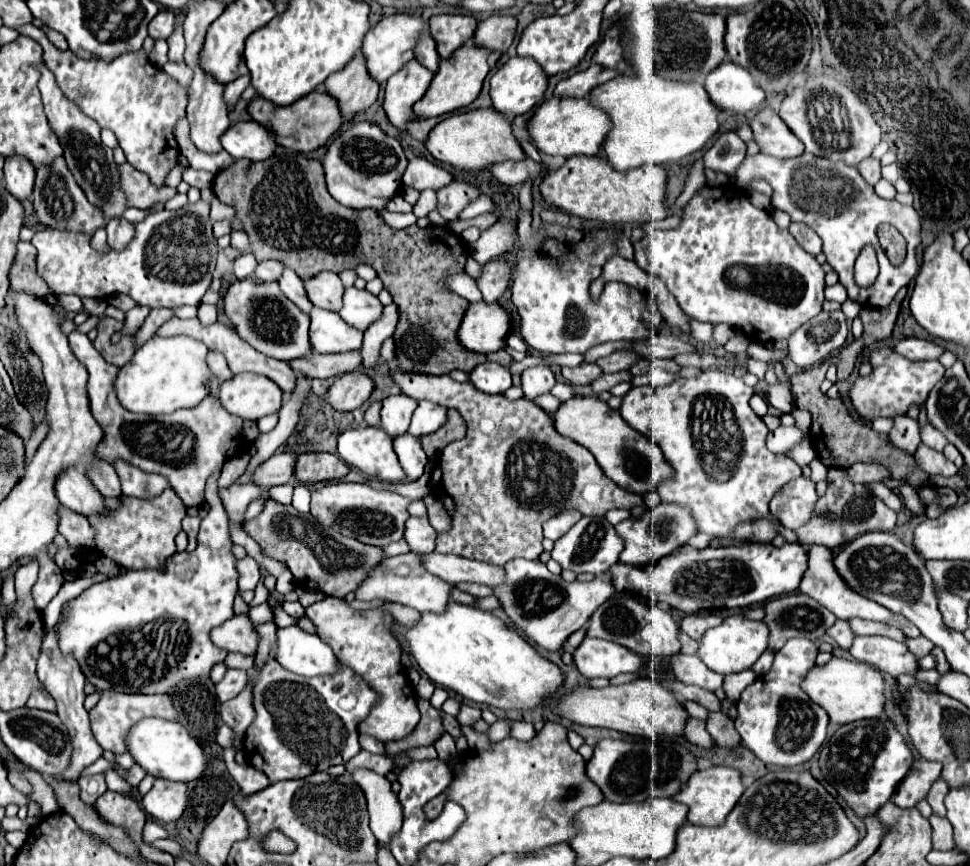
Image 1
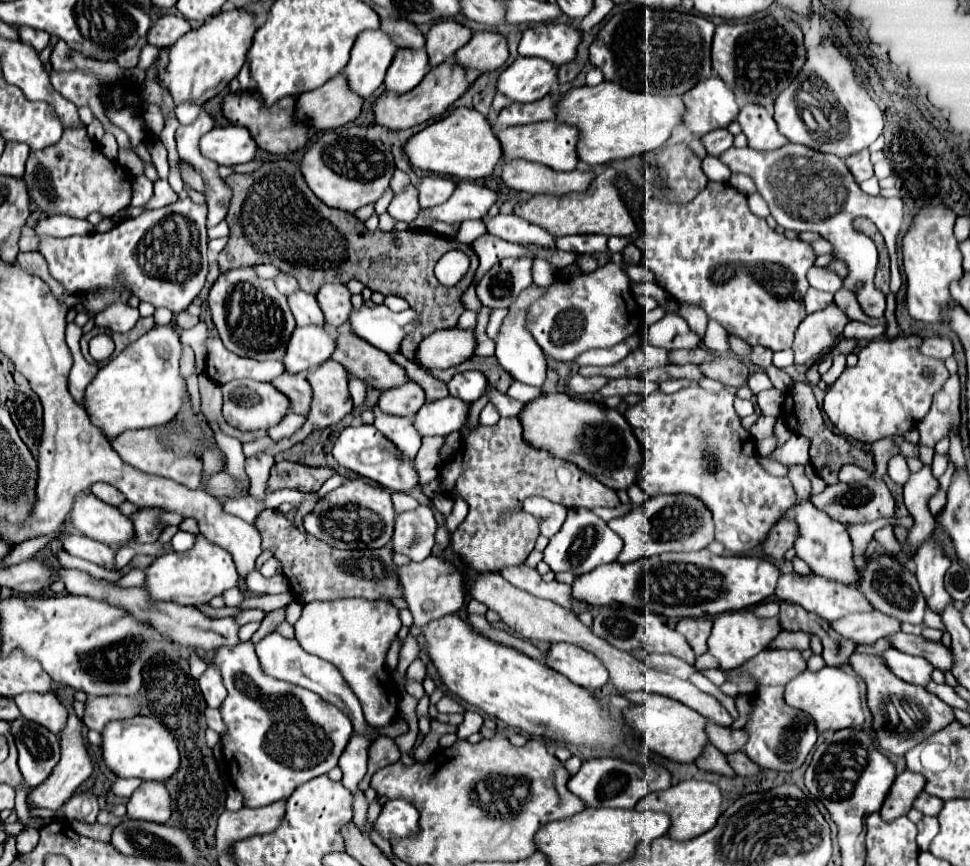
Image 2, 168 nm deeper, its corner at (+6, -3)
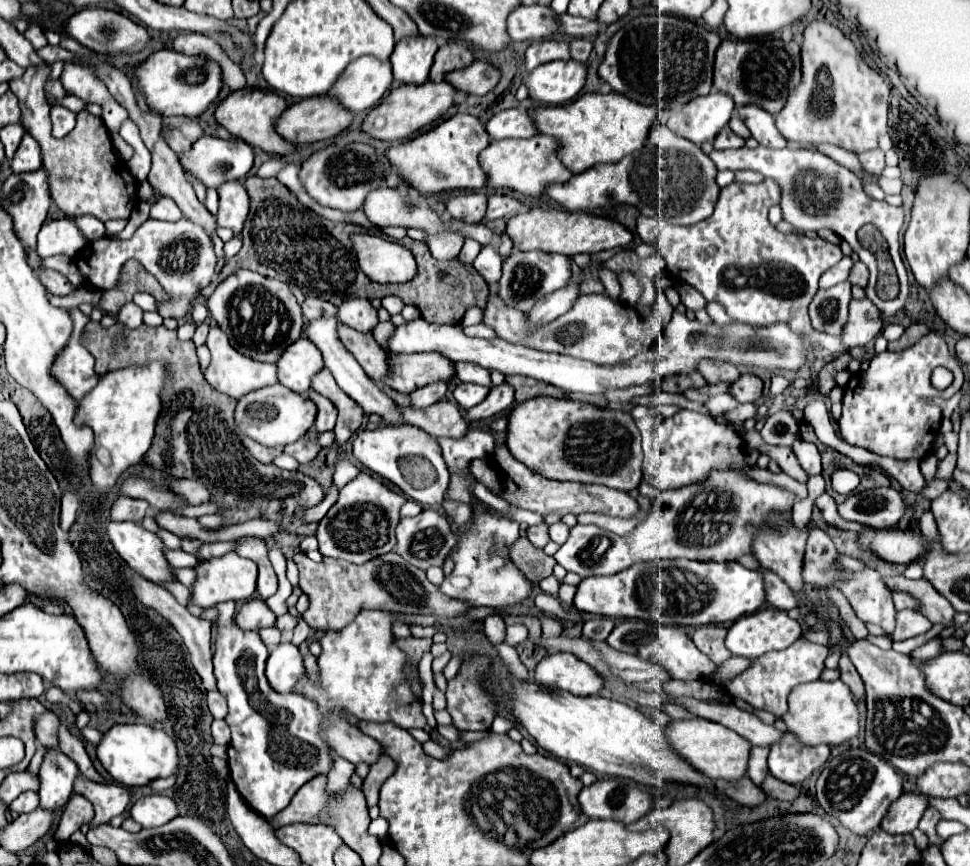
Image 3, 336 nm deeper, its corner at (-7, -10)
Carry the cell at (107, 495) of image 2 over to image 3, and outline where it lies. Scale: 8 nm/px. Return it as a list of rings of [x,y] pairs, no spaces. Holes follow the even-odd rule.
[[[120,496],[112,506],[112,520],[114,522],[124,522],[124,520],[142,522],[142,518],[146,516],[146,510],[148,510],[148,502],[146,500]]]

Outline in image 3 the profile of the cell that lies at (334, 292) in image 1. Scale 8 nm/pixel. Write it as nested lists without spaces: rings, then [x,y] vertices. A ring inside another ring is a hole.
[[[348,298],[338,308],[338,320],[358,332],[372,332],[378,324],[378,310],[366,298]]]

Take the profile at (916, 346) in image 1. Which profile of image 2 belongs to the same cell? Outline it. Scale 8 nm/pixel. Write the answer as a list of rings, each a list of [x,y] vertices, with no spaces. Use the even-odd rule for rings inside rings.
[[[931,337],[931,339],[923,339],[919,351],[921,351],[921,355],[927,355],[927,357],[947,359],[953,355],[953,343],[943,337]]]

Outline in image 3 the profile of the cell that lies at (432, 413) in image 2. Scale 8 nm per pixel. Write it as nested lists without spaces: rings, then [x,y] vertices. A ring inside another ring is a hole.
[[[504,382],[500,386],[494,386],[490,388],[490,394],[486,396],[484,402],[480,402],[478,406],[474,406],[470,412],[468,412],[468,418],[470,420],[484,420],[484,418],[492,418],[494,414],[506,410],[508,406],[512,406],[514,402],[514,388]]]

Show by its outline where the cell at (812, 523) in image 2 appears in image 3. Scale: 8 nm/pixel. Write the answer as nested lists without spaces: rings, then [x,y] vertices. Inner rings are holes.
[[[866,568],[864,572],[852,572],[850,578],[838,584],[838,590],[848,598],[862,622],[878,624],[886,634],[892,634],[896,626],[892,592],[886,590],[886,584],[876,570]]]

